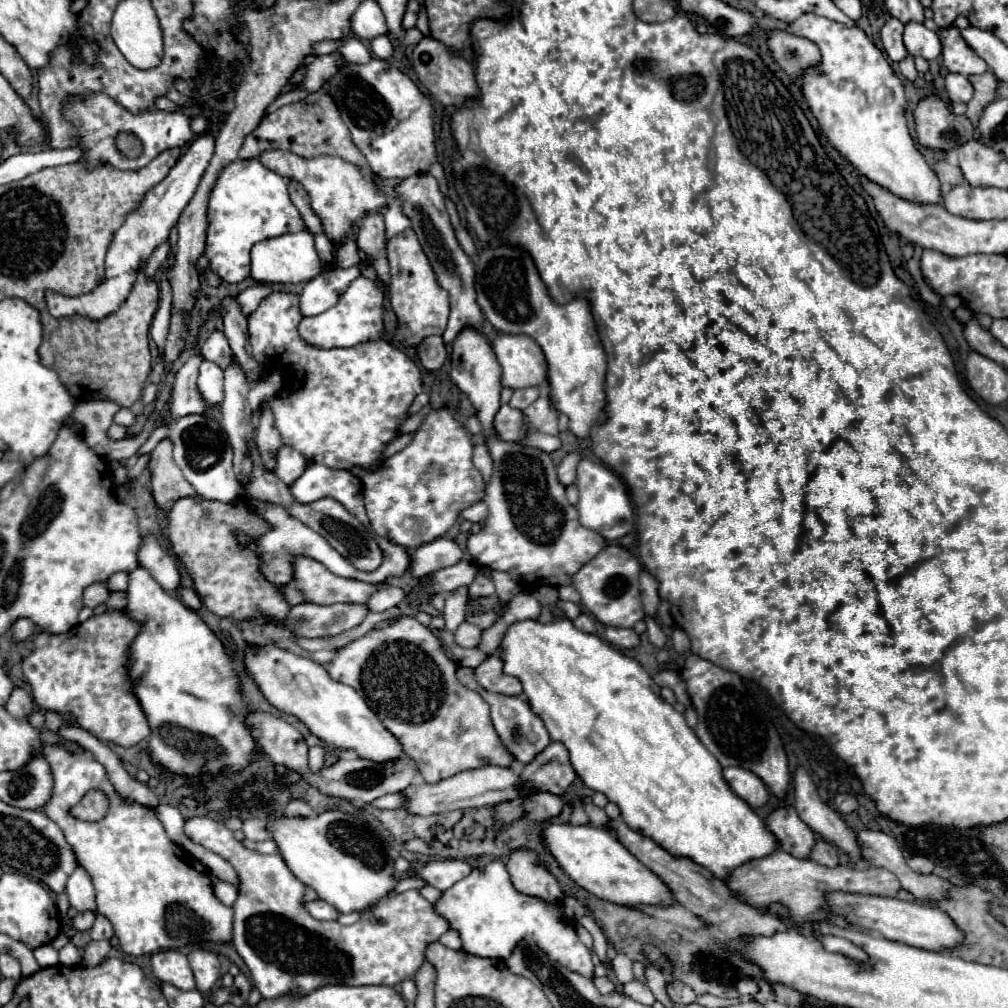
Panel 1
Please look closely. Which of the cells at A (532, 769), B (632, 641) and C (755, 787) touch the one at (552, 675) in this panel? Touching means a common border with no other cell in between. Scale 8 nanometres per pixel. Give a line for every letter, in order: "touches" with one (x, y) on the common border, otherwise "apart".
A: touches (568, 755)
B: touches (610, 643)
C: touches (735, 792)

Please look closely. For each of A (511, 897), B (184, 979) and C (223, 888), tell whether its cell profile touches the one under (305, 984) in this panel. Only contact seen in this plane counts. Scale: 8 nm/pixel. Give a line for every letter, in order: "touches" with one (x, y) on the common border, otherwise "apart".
A: touches (442, 915)
B: apart
C: touches (237, 897)

